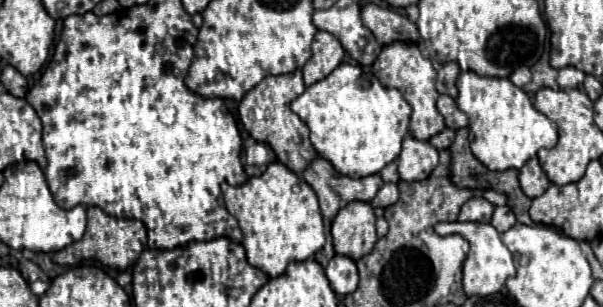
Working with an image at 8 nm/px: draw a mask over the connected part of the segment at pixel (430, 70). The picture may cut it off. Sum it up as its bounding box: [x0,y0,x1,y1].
[372,41,446,141]

